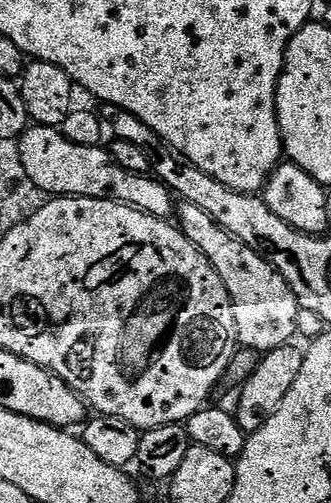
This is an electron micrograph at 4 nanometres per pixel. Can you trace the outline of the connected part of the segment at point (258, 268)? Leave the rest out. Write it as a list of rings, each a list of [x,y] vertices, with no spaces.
[[[183,201],[178,206],[178,228],[183,234],[209,259],[209,263],[217,271],[219,281],[231,296],[233,303],[233,319],[235,320],[235,335],[240,346],[256,349],[259,355],[266,355],[272,349],[288,344],[295,333],[295,324],[299,321],[301,306],[295,297],[291,284],[276,271],[257,251],[253,251],[245,243],[238,241],[231,233],[226,233],[215,220],[201,207]]]

